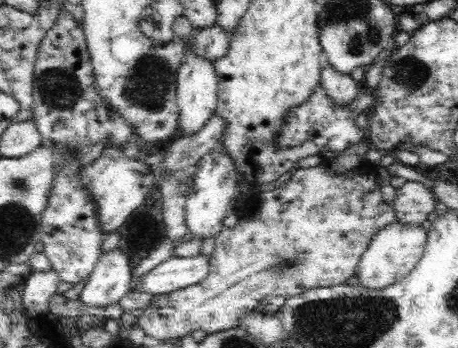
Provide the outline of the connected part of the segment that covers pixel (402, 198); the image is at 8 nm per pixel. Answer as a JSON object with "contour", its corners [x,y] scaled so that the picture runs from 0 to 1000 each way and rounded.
{"contour":[[[886,520],[878,537],[867,540],[856,589],[867,638],[917,649],[952,601],[943,549],[910,520]]]}

